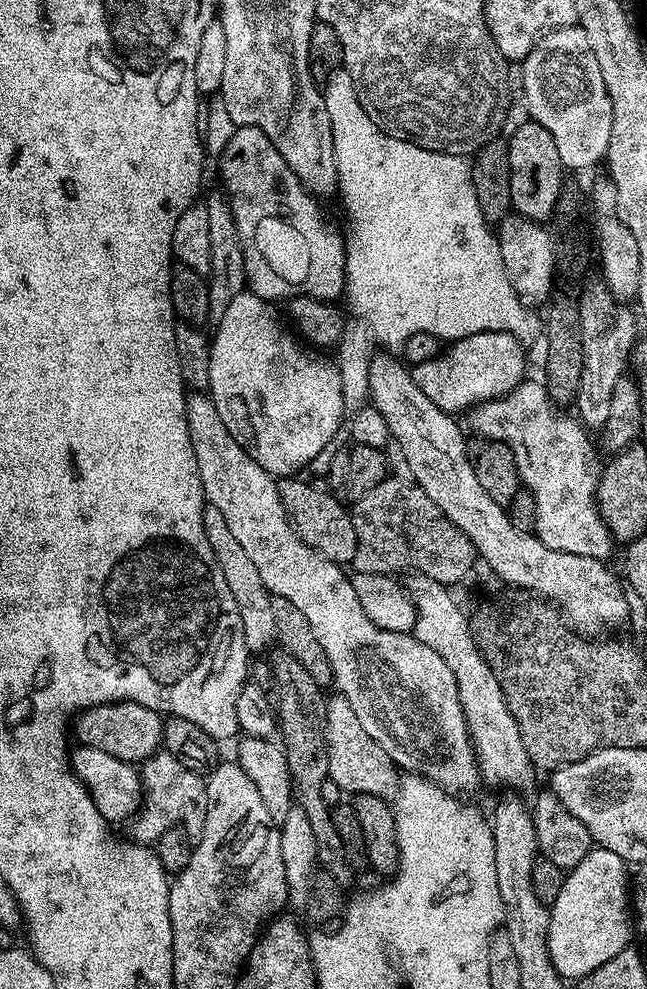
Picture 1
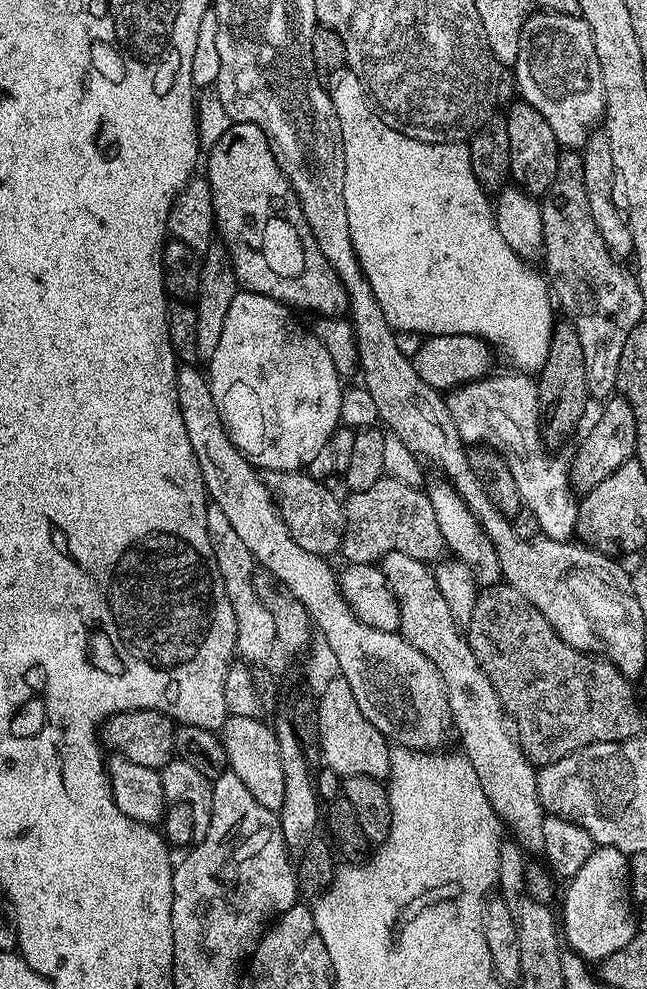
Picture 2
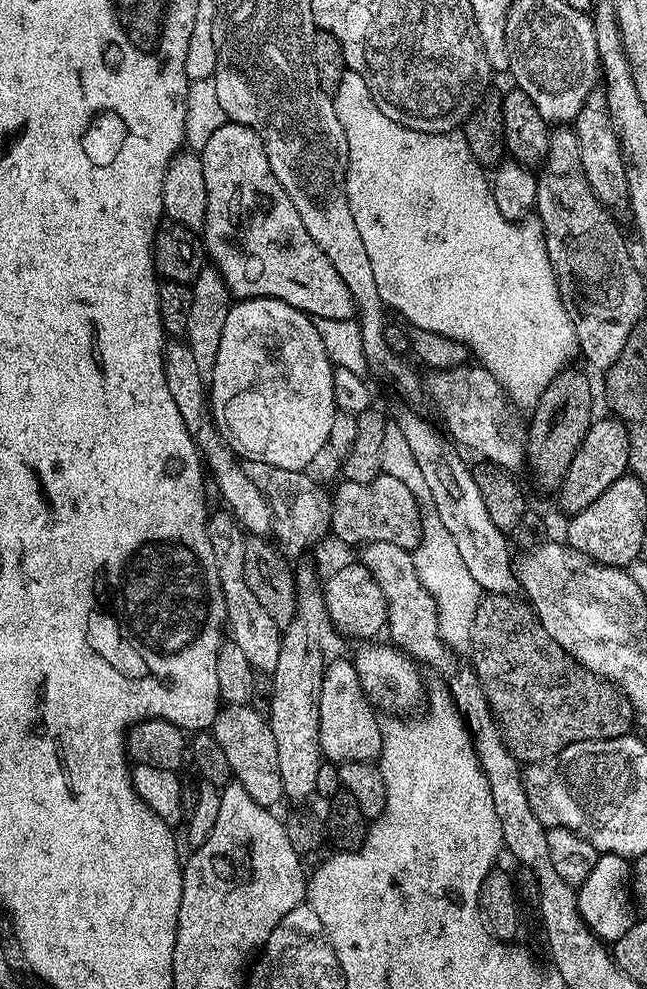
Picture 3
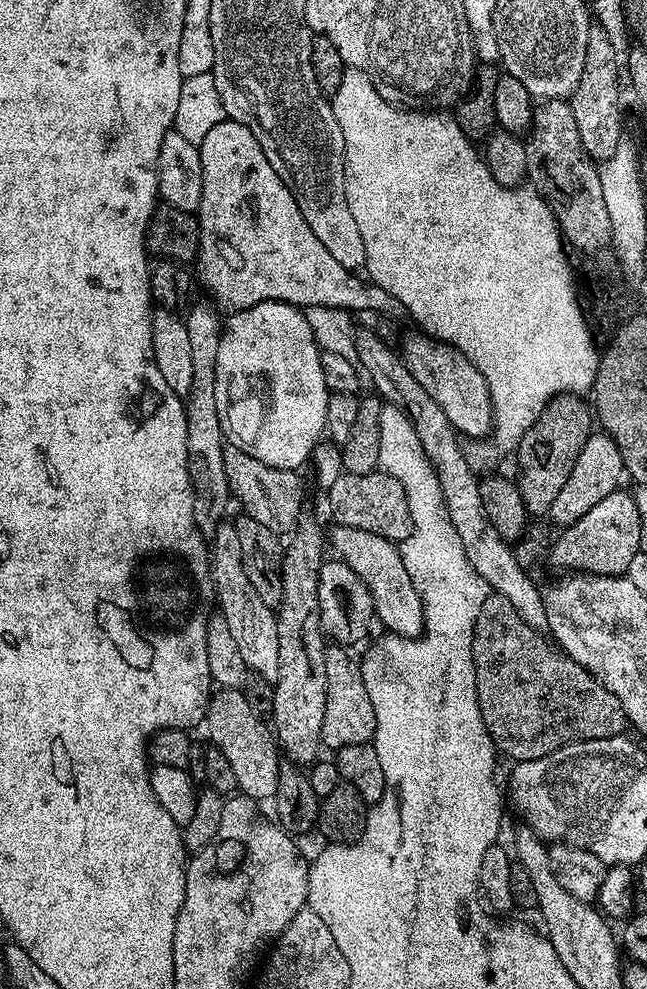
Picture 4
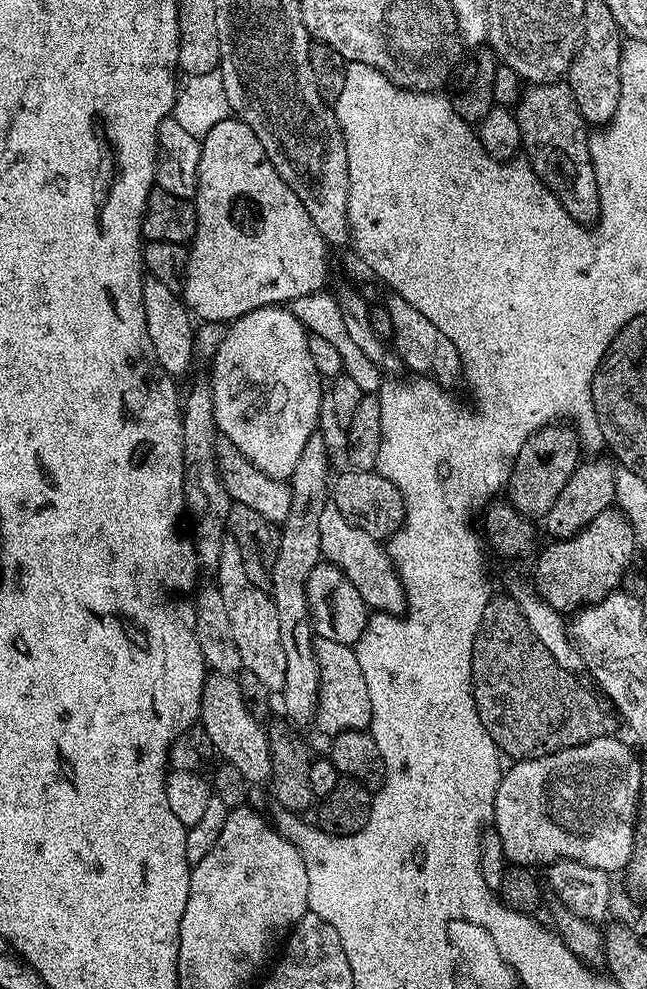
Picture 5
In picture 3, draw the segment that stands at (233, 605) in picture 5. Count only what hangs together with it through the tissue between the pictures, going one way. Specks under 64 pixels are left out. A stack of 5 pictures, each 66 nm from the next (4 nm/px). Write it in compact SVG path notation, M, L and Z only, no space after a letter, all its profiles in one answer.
M227 510L213 511L208 517L208 533L210 546L214 546L214 562L218 562L218 578L222 582L222 594L226 598L228 611L227 627L230 638L246 654L253 669L260 674L270 674L278 666L280 638L282 629L262 610L258 598L254 598L254 590L250 590L248 576L244 572L246 558L246 533L235 516Z

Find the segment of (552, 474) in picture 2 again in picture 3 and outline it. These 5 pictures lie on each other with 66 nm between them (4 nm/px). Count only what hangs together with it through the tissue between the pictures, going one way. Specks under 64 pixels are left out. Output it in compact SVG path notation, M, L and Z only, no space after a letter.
M465 362L453 368L438 368L427 373L428 396L436 403L447 435L461 449L477 452L477 457L491 460L509 470L526 464L526 428L515 416L504 387L482 366Z

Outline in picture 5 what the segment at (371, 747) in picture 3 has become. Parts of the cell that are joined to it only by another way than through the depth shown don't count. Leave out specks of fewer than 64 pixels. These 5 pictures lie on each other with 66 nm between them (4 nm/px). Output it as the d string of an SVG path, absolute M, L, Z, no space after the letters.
M317 636L314 654L320 663L320 689L316 699L315 727L320 727L328 738L335 738L340 732L367 729L372 722L372 707L370 694L366 690L366 677L362 674L362 666L358 666L355 647L334 642L334 638Z

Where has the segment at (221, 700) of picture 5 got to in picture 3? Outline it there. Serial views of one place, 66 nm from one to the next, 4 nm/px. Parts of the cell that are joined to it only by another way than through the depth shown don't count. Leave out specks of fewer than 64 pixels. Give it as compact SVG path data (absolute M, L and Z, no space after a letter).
M251 703L229 704L221 707L220 713L214 718L210 731L230 761L230 770L235 783L240 784L242 790L246 790L246 794L250 794L250 798L254 798L254 802L258 802L263 808L275 809L275 804L279 800L283 801L285 794L282 786L282 770L278 770L278 745L274 743L274 734L270 730L265 713L257 710Z

